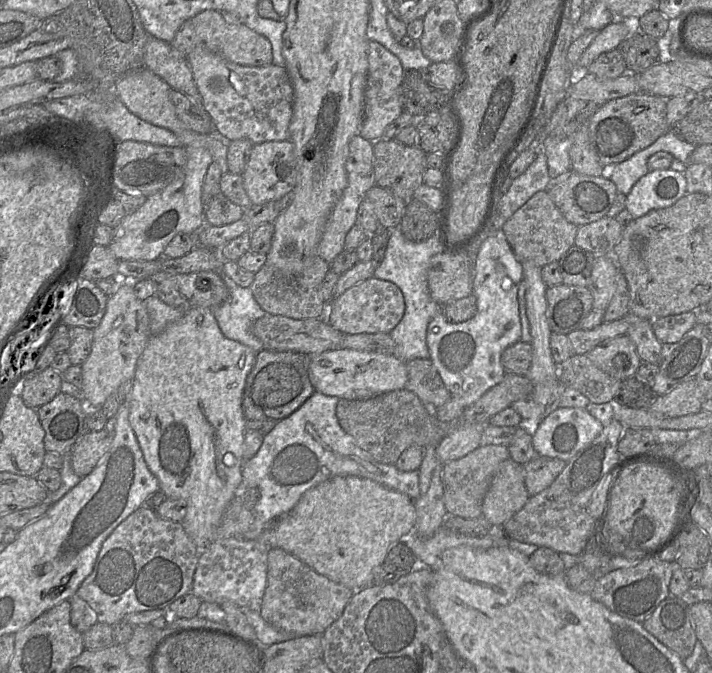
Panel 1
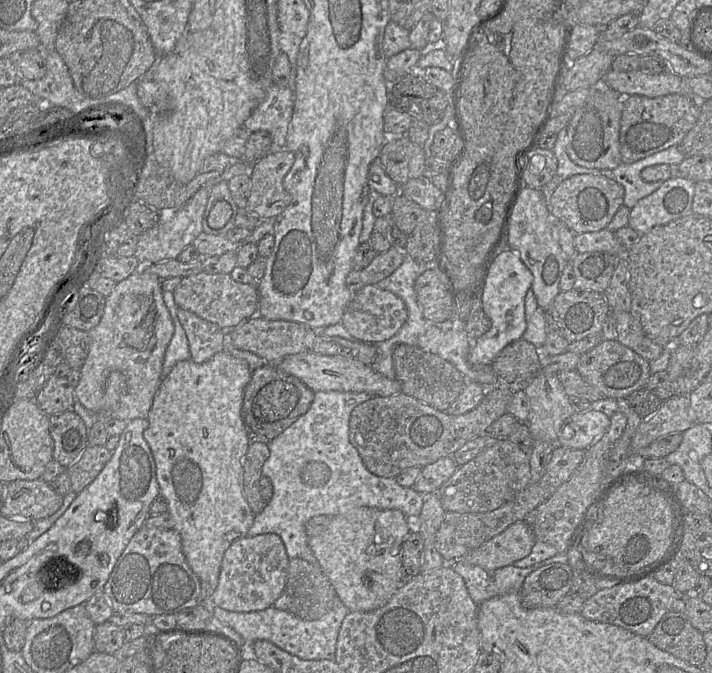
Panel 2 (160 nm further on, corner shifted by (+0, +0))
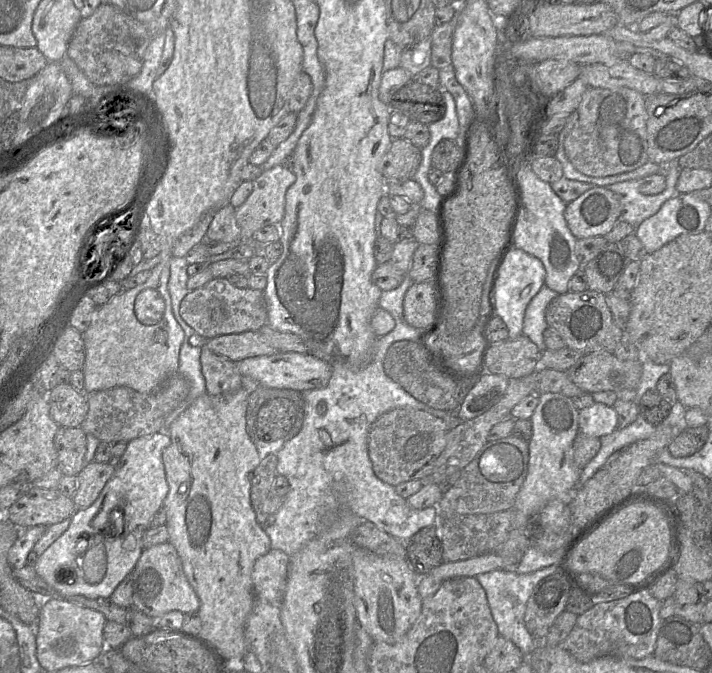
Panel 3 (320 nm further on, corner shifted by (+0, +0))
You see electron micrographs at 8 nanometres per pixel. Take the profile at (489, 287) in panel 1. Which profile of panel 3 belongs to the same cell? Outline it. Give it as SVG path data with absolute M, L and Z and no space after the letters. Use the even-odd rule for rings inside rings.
M514 247L506 256L500 268L496 282L494 298L496 314L508 328L508 339L515 339L523 334L523 323L527 305L538 293L545 282L546 271L541 260Z

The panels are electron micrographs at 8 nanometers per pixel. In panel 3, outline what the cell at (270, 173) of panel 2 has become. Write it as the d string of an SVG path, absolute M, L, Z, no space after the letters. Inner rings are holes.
M284 164L265 170L253 181L252 193L235 211L243 241L252 239L256 231L267 225L281 223L285 194L295 181L295 173Z

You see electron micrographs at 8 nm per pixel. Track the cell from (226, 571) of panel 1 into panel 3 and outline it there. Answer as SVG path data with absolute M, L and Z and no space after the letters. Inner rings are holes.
M271 549L259 557L252 572L254 596L281 605L286 591L288 569L289 556L279 549Z

